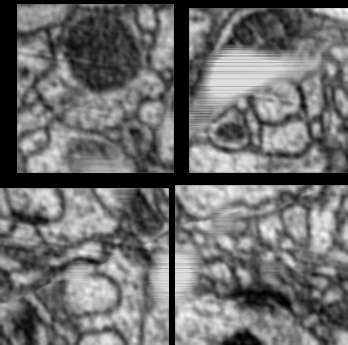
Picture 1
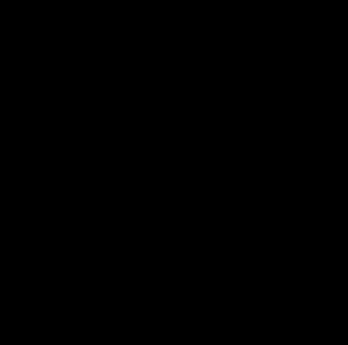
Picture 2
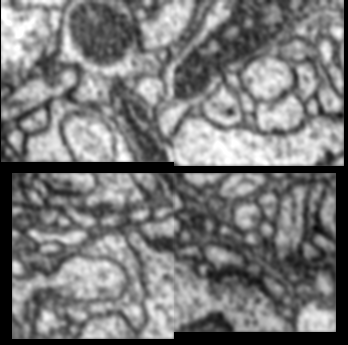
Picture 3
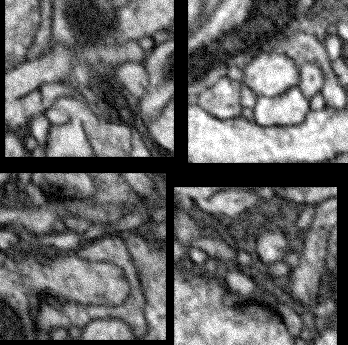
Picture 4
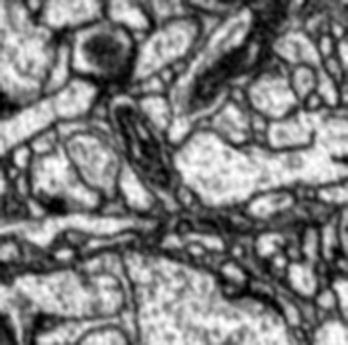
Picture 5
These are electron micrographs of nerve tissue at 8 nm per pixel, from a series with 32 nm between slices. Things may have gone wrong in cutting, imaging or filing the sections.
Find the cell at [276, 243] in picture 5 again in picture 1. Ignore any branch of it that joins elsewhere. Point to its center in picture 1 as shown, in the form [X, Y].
[270, 225]

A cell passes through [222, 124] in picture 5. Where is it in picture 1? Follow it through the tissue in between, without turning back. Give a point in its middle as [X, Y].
[230, 133]

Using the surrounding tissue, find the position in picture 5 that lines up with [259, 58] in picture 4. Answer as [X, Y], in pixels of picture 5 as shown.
[262, 78]

